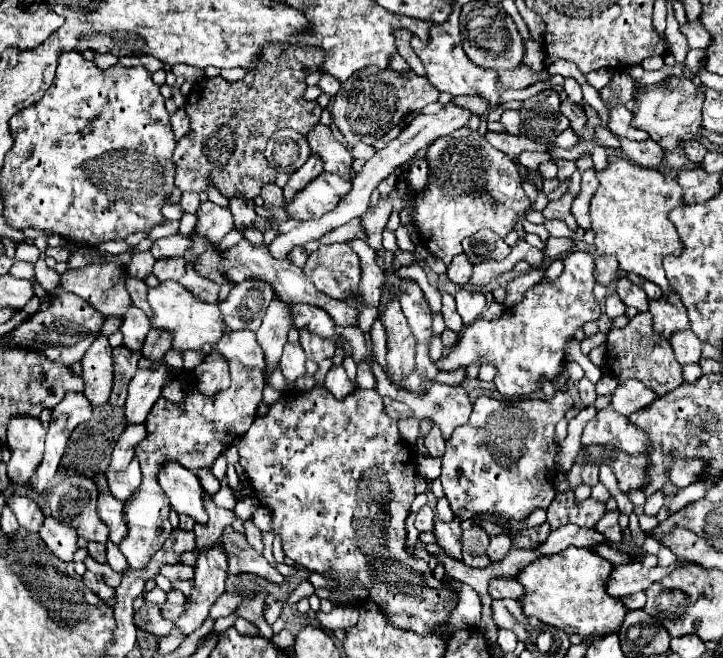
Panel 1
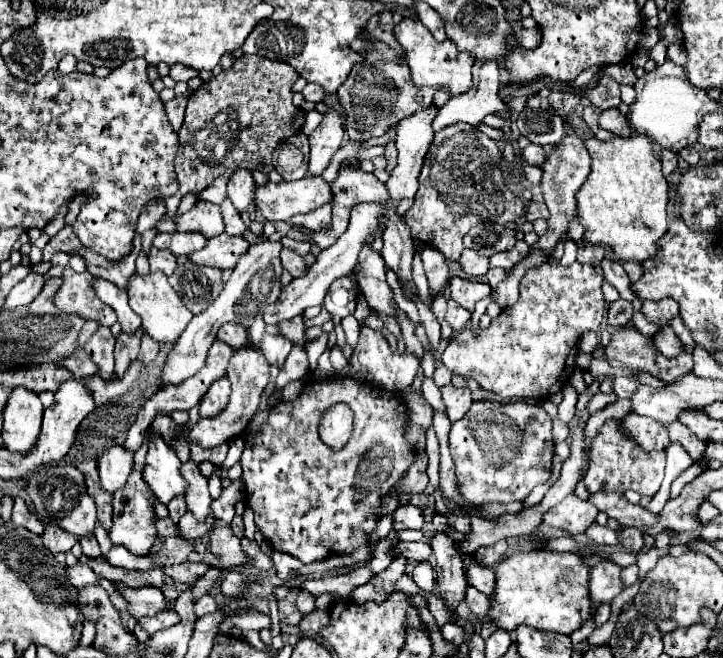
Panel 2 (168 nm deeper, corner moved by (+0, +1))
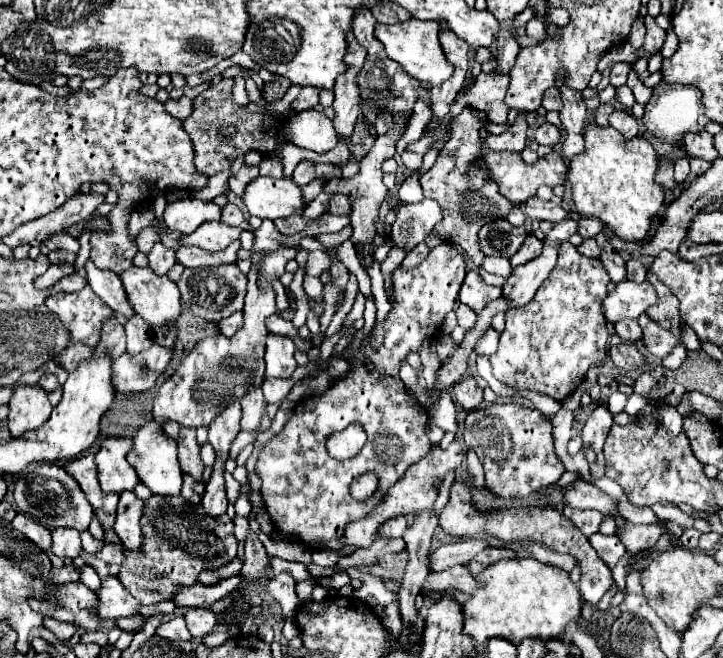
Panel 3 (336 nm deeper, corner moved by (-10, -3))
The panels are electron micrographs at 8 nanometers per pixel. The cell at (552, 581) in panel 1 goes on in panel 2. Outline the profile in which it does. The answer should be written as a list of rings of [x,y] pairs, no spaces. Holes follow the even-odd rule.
[[[551,550],[515,552],[493,566],[493,572],[497,590],[491,596],[489,618],[507,632],[513,632],[519,624],[527,624],[543,632],[571,634],[595,614],[589,596],[589,566],[579,554]]]

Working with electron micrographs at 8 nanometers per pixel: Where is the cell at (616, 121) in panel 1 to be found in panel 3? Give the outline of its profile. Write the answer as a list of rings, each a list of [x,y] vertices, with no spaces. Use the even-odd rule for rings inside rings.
[[[615,110],[615,112],[611,114],[611,118],[609,118],[609,124],[611,124],[615,130],[619,130],[625,138],[635,138],[635,136],[639,136],[639,124],[637,124],[637,120],[635,120],[631,114],[627,114],[625,110]]]

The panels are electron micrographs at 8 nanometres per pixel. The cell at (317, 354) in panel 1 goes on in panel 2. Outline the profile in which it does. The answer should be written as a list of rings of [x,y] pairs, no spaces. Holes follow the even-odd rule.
[[[295,316],[289,322],[281,322],[279,328],[289,340],[293,340],[295,344],[305,346],[307,344],[307,326],[305,326],[305,318],[303,316]]]

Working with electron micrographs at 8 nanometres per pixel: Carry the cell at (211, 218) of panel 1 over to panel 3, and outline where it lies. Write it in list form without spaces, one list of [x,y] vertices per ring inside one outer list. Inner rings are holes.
[[[183,198],[175,202],[167,202],[163,220],[171,230],[179,230],[181,234],[195,232],[203,222],[221,220],[221,208],[213,202],[203,202],[195,198]]]

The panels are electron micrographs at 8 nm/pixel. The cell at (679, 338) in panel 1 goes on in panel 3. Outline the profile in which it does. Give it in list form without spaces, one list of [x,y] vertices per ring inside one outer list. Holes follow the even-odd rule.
[[[649,322],[643,328],[641,340],[643,340],[643,346],[657,358],[665,358],[679,344],[679,340],[669,330],[663,330],[657,322]]]

